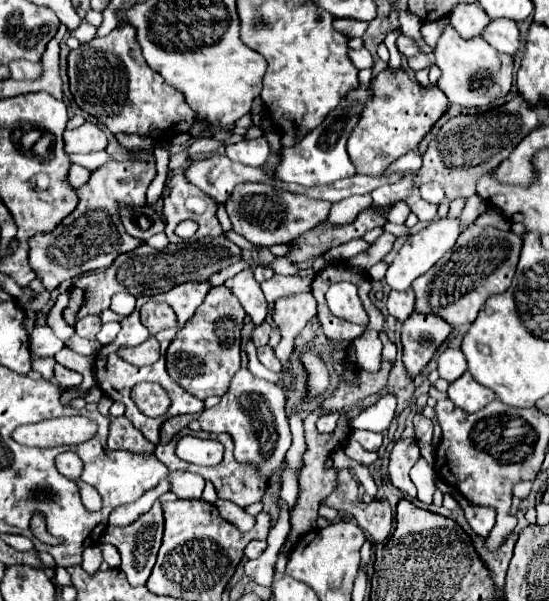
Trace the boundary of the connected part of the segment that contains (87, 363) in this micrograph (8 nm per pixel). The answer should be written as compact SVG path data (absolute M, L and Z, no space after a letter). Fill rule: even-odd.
M64 347L54 355L54 359L60 365L64 365L64 367L68 367L72 371L78 371L83 376L83 381L78 386L81 389L89 389L96 385L94 357L80 355L80 353L72 351L70 347Z

